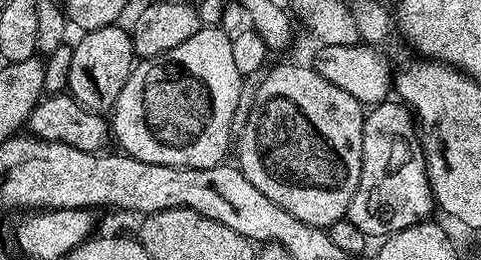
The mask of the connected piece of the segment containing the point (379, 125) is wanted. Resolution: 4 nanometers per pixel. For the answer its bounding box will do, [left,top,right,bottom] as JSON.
[348,98,436,238]

